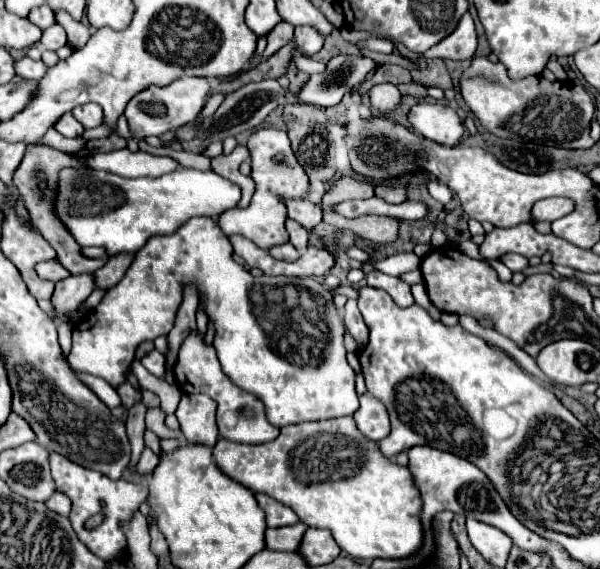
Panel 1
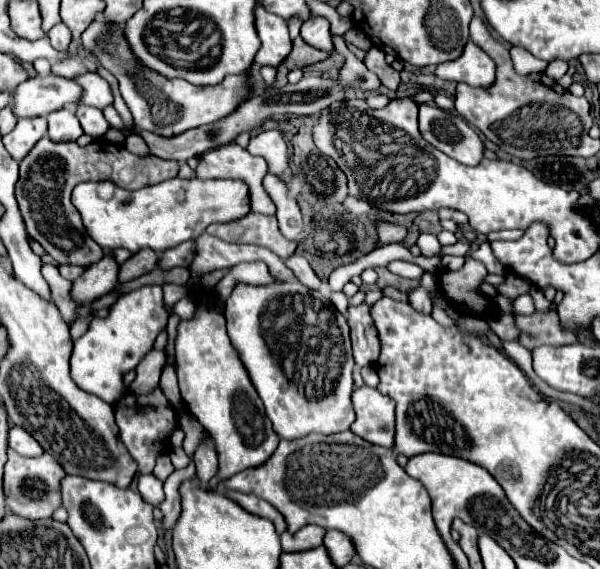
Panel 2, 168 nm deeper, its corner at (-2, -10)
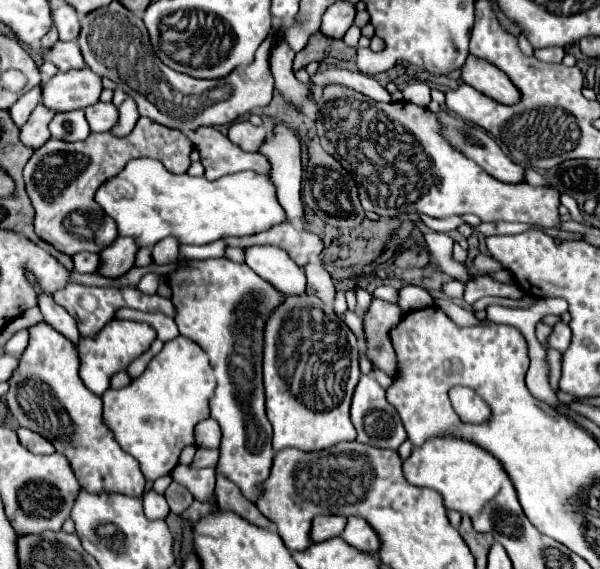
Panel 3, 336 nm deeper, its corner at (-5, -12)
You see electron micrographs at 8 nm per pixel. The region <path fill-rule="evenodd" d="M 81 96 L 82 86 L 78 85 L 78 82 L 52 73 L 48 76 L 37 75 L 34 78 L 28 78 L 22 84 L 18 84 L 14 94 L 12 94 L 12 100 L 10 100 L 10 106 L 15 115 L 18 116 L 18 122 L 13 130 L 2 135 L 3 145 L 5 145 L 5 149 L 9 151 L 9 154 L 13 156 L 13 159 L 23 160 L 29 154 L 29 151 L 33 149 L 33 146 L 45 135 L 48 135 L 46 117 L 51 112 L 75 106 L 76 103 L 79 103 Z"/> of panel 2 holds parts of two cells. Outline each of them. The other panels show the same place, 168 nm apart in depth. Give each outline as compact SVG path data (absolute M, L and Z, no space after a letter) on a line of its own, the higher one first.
M50 73L48 76L37 75L34 78L28 78L22 84L18 84L14 94L12 94L10 106L18 119L37 116L48 117L51 112L75 106L76 103L79 103L81 96L82 86L78 85L74 79Z
M46 117L21 118L13 130L2 135L2 141L13 159L21 161L45 135L48 135Z

